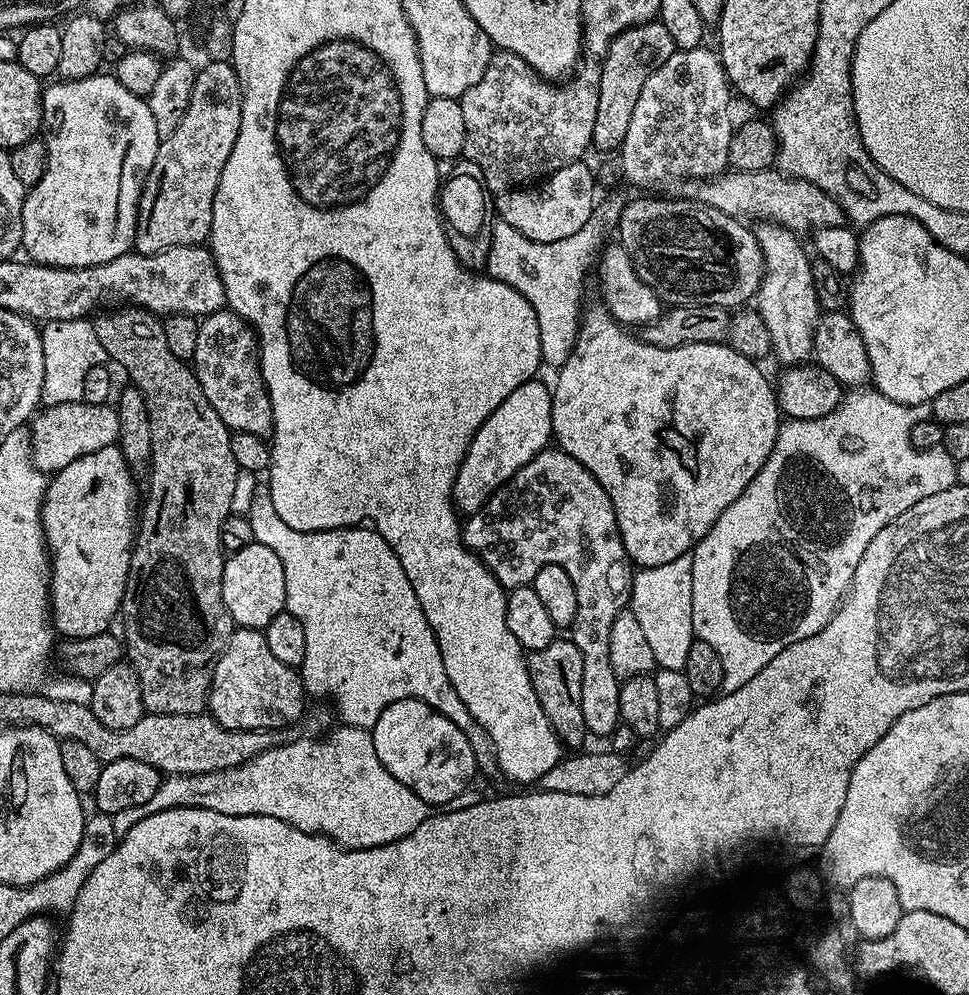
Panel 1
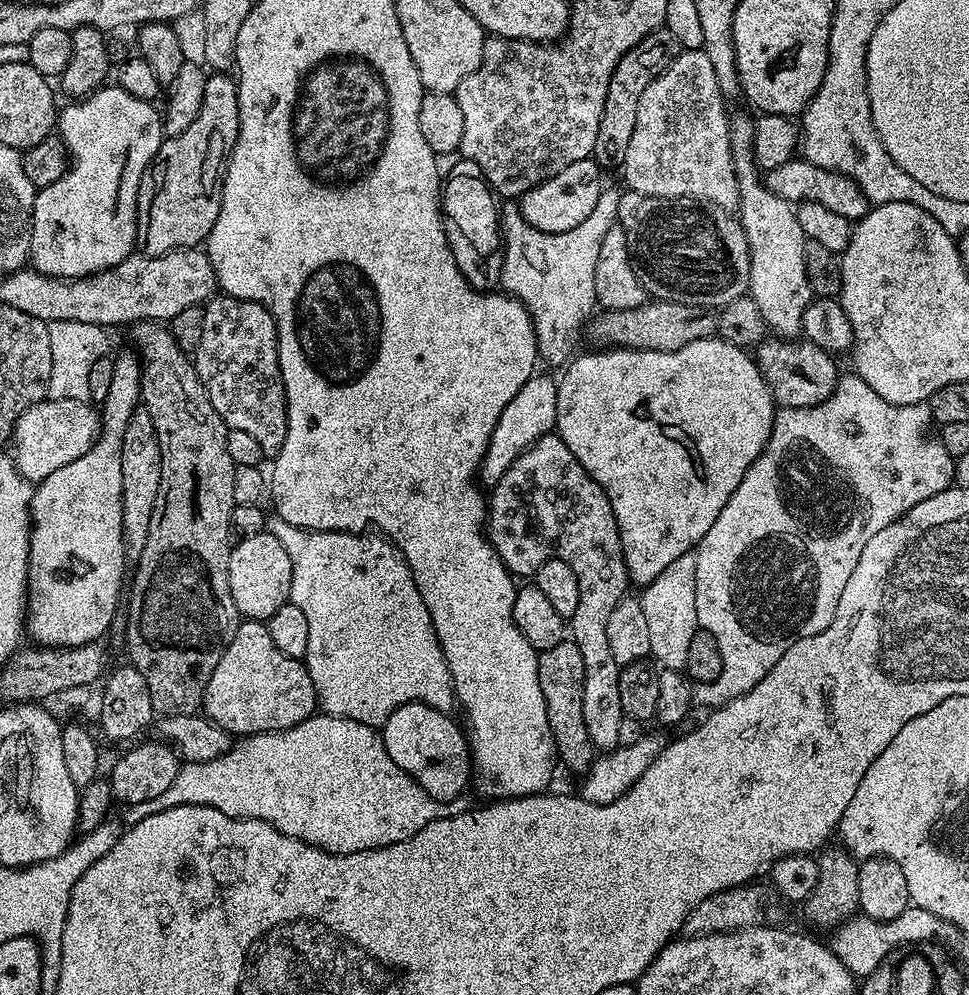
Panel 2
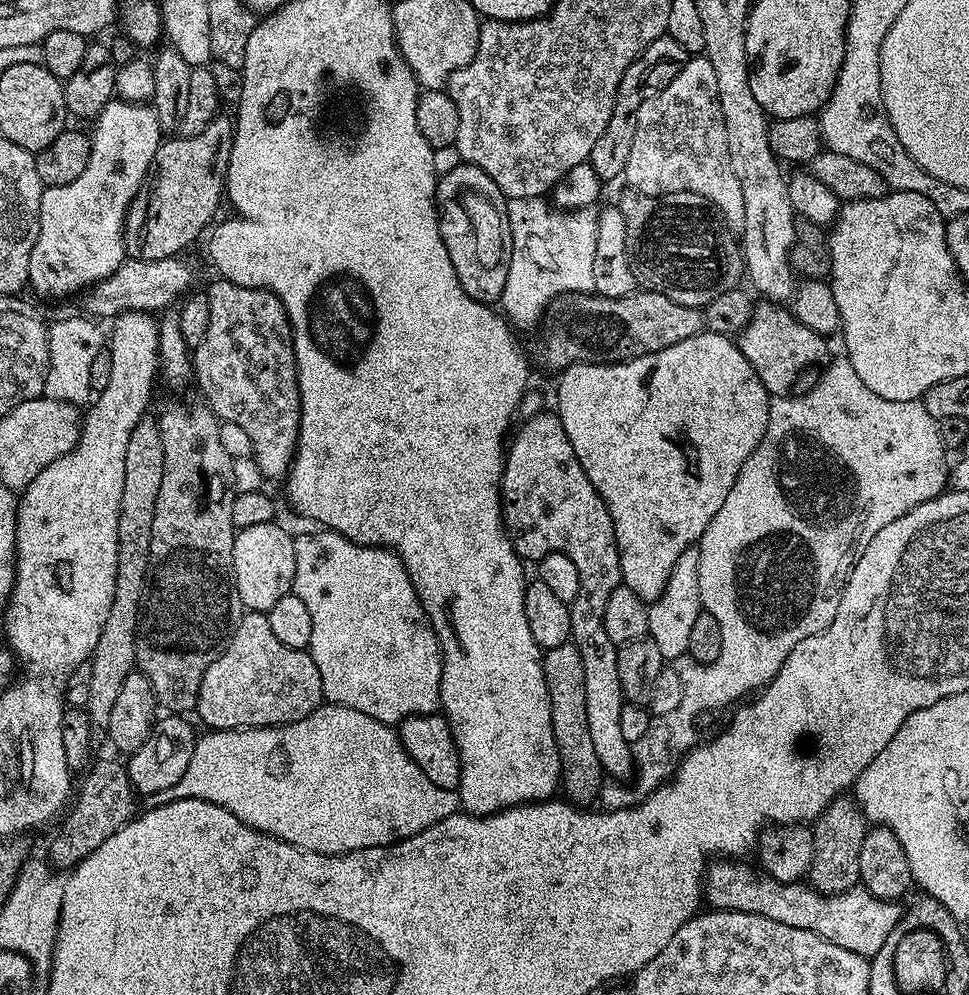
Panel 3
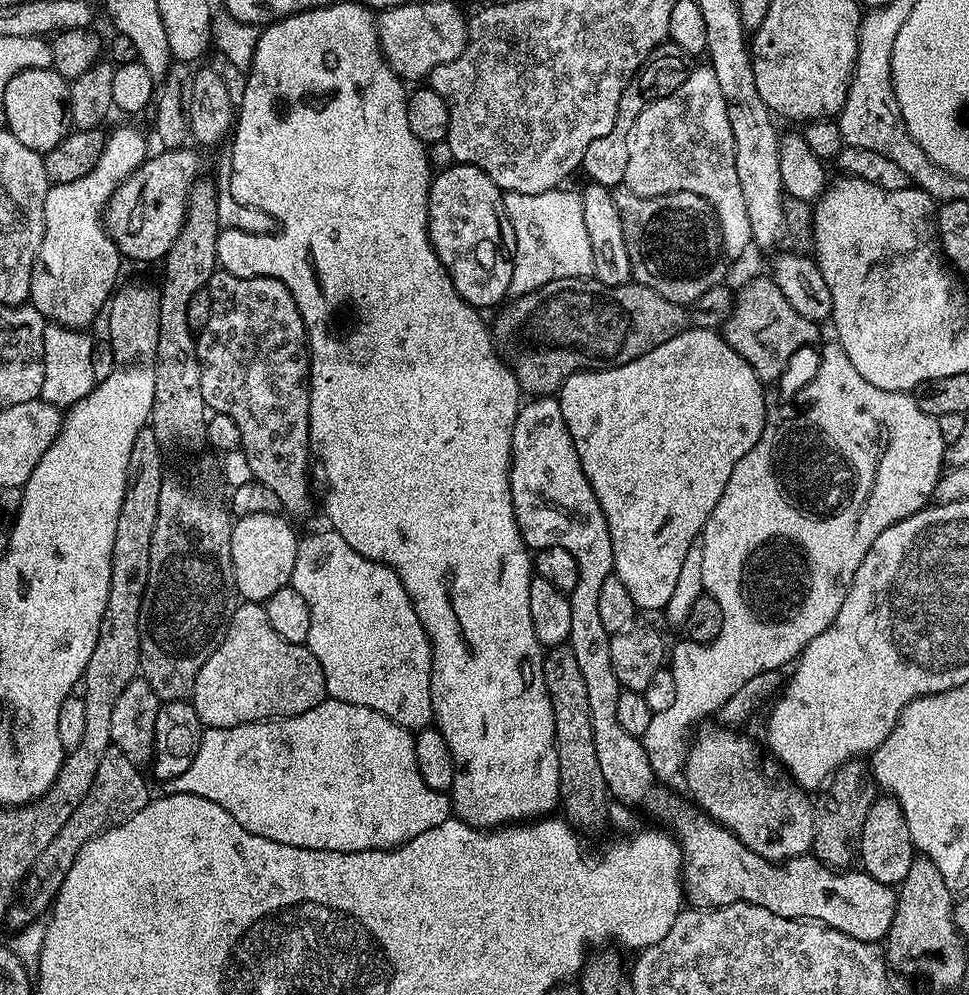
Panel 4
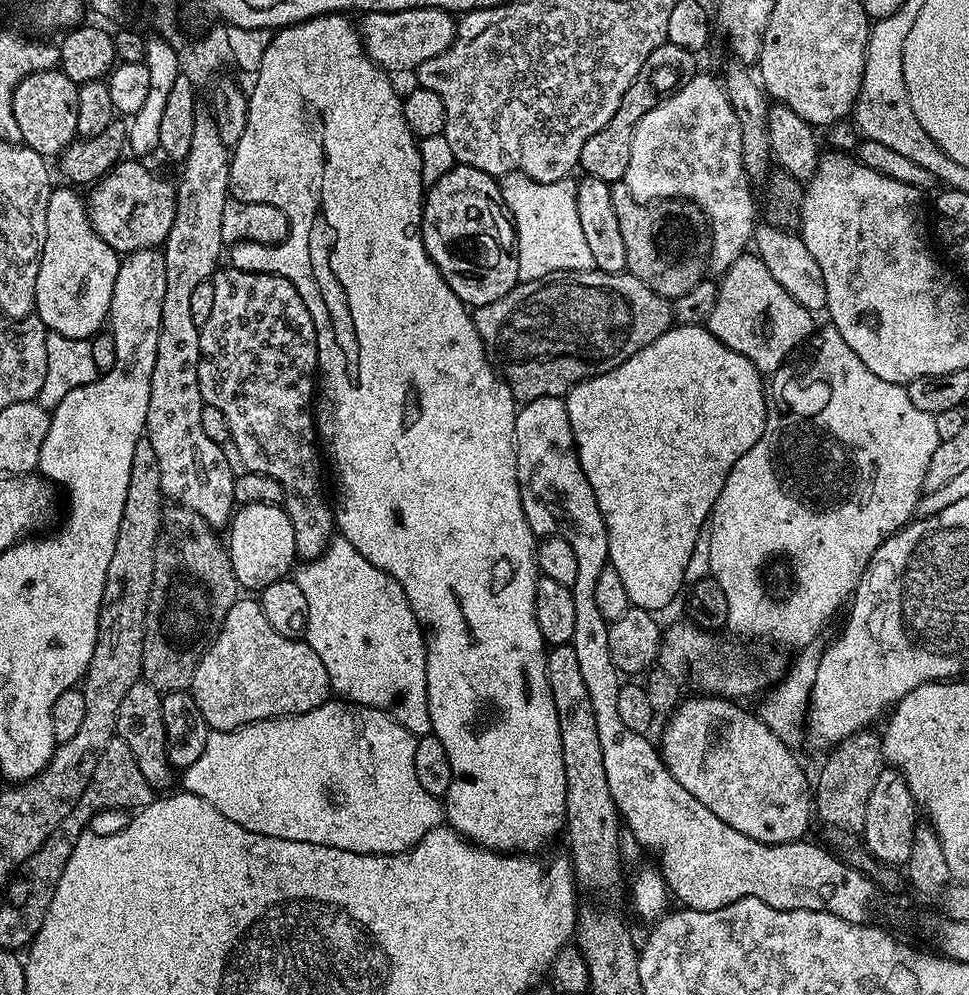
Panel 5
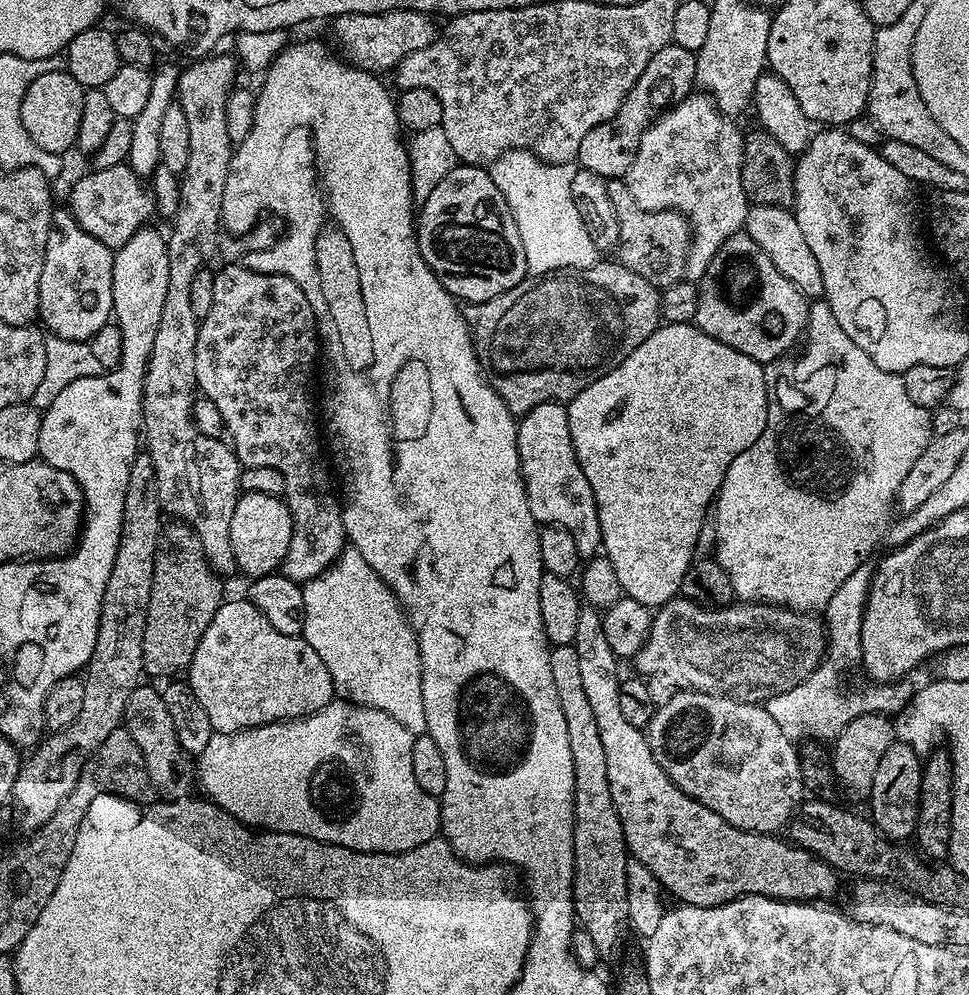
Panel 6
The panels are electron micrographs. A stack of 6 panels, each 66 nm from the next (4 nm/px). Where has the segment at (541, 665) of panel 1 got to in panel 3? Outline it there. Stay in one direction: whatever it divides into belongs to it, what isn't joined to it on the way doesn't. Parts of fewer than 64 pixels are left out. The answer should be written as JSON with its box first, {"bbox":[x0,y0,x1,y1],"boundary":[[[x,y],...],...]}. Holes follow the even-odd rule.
{"bbox":[542,642,606,806],"boundary":[[[569,642],[547,649],[543,653],[542,663],[546,690],[550,694],[554,742],[560,755],[560,788],[563,799],[577,806],[595,805],[600,788],[606,783],[606,773],[598,762],[598,753],[590,738],[590,722],[586,722],[586,674],[582,670],[582,654],[578,654],[576,645]]]}

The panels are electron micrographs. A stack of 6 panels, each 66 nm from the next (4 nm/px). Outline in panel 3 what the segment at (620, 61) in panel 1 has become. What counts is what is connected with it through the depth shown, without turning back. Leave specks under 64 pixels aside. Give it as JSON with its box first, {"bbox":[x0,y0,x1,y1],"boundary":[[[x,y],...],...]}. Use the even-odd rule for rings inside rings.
{"bbox":[586,34,690,182],"boundary":[[[666,34],[659,36],[642,54],[636,57],[636,61],[626,70],[622,82],[618,86],[618,94],[614,102],[614,110],[610,114],[610,122],[606,122],[606,130],[602,130],[602,138],[594,142],[594,150],[590,150],[586,163],[594,166],[594,174],[598,174],[601,182],[608,180],[620,180],[626,170],[626,158],[630,158],[630,142],[634,142],[634,130],[636,129],[636,115],[642,106],[642,102],[655,96],[657,92],[669,84],[682,70],[682,66],[690,58],[690,54],[674,38]]]}

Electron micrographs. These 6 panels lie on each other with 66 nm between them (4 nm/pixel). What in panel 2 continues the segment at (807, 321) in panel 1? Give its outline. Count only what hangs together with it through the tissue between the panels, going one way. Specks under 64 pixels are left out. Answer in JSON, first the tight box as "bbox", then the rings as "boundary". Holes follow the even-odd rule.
{"bbox":[728,115,814,338],"boundary":[[[733,115],[728,121],[730,130],[730,150],[734,162],[734,174],[740,191],[738,205],[738,219],[742,230],[746,234],[746,242],[750,246],[750,282],[748,290],[754,302],[758,302],[758,310],[762,310],[762,318],[769,329],[772,328],[777,337],[796,338],[801,335],[803,315],[806,314],[806,306],[812,303],[814,295],[810,282],[807,281],[806,258],[804,247],[806,237],[802,226],[796,217],[796,208],[789,201],[784,200],[778,194],[768,189],[767,183],[762,179],[762,170],[756,165],[754,158],[754,126],[755,119],[750,115]]]}

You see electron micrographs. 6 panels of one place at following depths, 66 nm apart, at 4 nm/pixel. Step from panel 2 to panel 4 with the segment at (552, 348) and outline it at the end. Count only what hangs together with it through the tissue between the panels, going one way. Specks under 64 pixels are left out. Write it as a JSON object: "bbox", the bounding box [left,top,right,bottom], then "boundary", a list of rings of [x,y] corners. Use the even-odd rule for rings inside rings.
{"bbox":[504,187,592,297],"boundary":[[[567,187],[551,188],[544,194],[527,196],[518,192],[504,192],[504,209],[510,226],[514,230],[516,245],[512,261],[514,274],[510,278],[510,293],[513,297],[525,296],[555,280],[562,278],[588,278],[592,276],[592,255],[590,238],[586,235],[586,222],[582,222],[582,202],[580,192],[567,192]]]}

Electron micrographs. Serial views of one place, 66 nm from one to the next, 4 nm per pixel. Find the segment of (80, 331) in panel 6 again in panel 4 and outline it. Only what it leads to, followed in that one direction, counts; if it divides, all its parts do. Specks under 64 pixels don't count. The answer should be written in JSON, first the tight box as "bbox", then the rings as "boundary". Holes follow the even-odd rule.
{"bbox":[30,128,150,329],"boundary":[[[116,128],[107,133],[102,158],[98,158],[98,166],[86,174],[86,178],[78,178],[78,182],[53,184],[46,194],[46,218],[42,246],[38,246],[38,254],[34,258],[32,277],[30,278],[30,304],[37,308],[45,321],[60,324],[64,328],[87,329],[87,324],[96,320],[96,315],[105,311],[114,289],[117,287],[116,275],[120,272],[122,257],[116,244],[108,237],[108,229],[104,227],[103,215],[110,202],[114,190],[138,166],[144,163],[150,149],[144,136],[136,128]]]}

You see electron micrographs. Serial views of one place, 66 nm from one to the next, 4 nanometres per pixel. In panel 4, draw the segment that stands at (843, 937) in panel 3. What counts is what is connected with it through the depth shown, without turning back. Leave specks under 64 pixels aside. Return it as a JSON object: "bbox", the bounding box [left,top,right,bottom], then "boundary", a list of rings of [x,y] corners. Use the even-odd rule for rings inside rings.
{"bbox":[668,804,896,944],"boundary":[[[676,804],[668,812],[684,858],[682,891],[691,907],[721,908],[741,900],[762,906],[778,918],[814,920],[867,944],[887,937],[896,913],[893,885],[878,882],[863,870],[833,870],[812,854],[783,862],[767,860],[754,854],[731,830],[692,808]]]}

